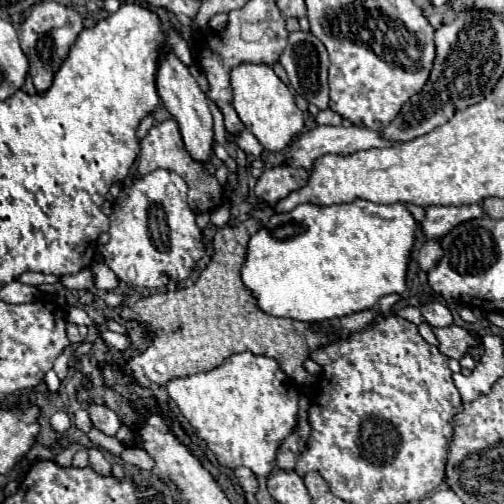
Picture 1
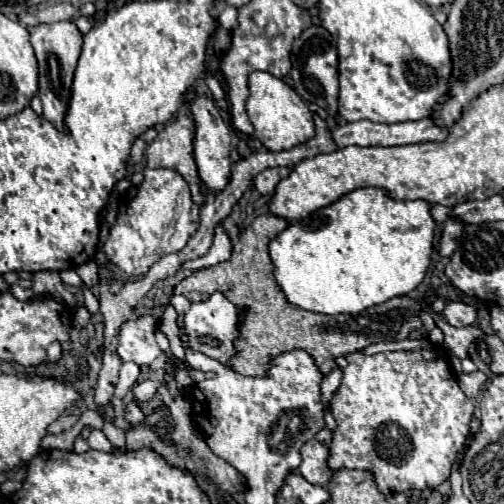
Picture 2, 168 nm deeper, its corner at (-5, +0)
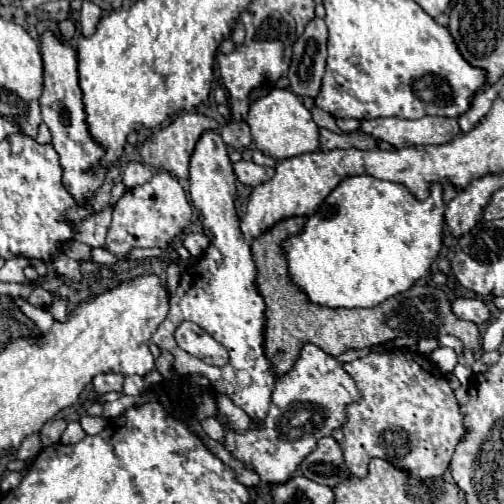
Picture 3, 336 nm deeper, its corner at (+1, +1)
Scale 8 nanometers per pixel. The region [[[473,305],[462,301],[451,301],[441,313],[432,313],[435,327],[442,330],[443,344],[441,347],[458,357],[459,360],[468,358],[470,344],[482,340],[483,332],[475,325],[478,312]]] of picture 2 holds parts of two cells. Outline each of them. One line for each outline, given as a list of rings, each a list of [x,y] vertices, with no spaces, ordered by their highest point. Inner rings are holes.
[[[451,301],[441,313],[446,317],[451,326],[461,327],[475,325],[478,320],[478,312],[473,305],[462,301]]]
[[[432,313],[435,327],[442,330],[443,344],[441,347],[449,353],[458,357],[459,360],[468,358],[470,344],[482,340],[483,332],[477,325],[451,326],[442,313]]]

